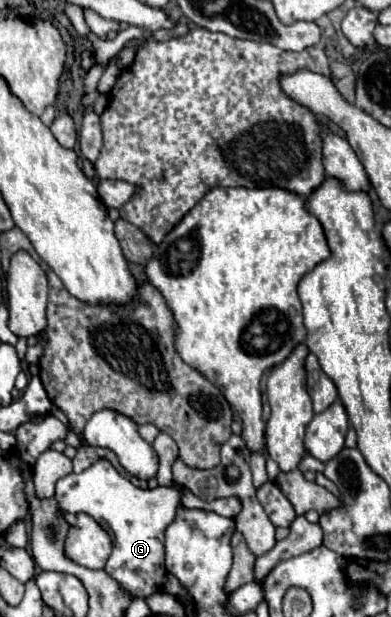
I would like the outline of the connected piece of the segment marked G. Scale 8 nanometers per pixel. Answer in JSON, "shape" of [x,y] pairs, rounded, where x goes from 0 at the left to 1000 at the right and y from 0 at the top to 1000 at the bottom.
{"shape":[[[248,746],[207,768],[176,768],[146,781],[141,807],[166,830],[217,830],[289,862],[294,891],[269,927],[309,947],[330,966],[386,966],[417,953],[422,934],[422,856],[463,820],[463,788],[350,791],[304,768],[279,746]]]}

